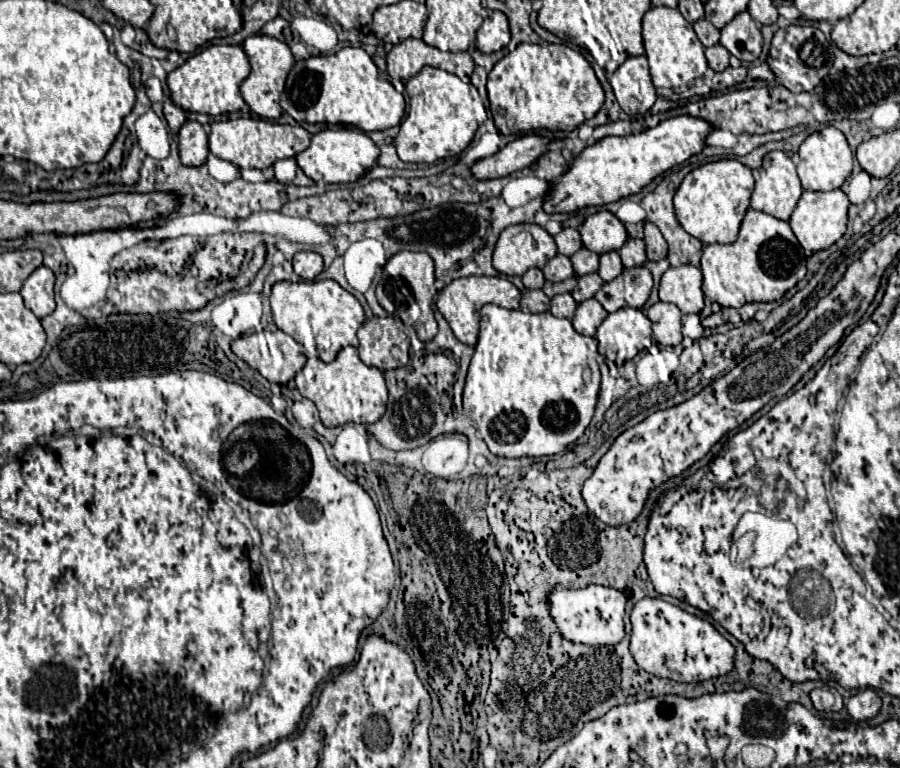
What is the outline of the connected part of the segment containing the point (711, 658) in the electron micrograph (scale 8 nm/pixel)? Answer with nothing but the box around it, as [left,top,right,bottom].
[630,598,734,682]

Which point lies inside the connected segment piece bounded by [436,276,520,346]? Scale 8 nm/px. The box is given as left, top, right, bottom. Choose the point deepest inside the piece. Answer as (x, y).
(460, 302)

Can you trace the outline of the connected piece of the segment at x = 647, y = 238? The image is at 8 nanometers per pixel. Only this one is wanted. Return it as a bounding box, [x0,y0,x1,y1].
[644,222,668,262]

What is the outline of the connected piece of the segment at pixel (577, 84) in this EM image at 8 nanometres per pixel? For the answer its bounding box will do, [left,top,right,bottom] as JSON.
[488,44,604,134]

